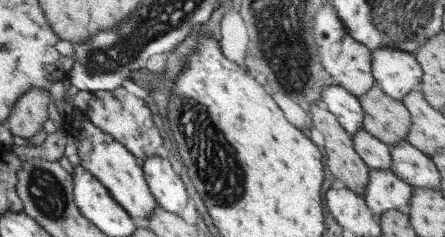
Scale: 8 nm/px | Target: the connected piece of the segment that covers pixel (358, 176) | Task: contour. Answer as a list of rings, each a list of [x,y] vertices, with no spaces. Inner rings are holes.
[[[311,103],[307,109],[310,113],[309,126],[323,137],[327,169],[346,189],[363,198],[369,184],[368,167],[354,151],[351,137],[321,104]]]

